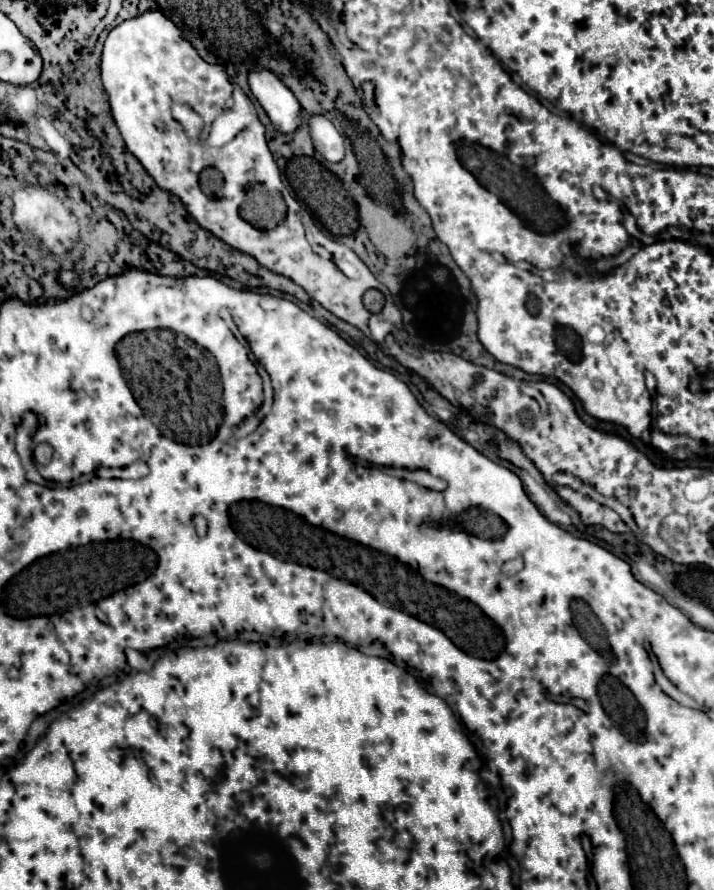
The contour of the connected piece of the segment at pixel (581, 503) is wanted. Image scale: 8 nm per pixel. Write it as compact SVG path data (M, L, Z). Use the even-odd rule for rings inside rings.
M557 487L557 493L573 507L579 511L581 521L585 525L603 525L609 527L615 533L627 533L629 529L625 527L625 523L619 519L619 515L615 511L611 511L605 505L599 505L594 499L589 499L581 493L577 493L571 487Z

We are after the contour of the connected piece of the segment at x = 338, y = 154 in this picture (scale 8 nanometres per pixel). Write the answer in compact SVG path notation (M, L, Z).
M309 115L309 133L313 139L315 149L327 159L327 161L341 161L345 147L343 147L343 137L335 129L335 125L325 117L325 115Z

